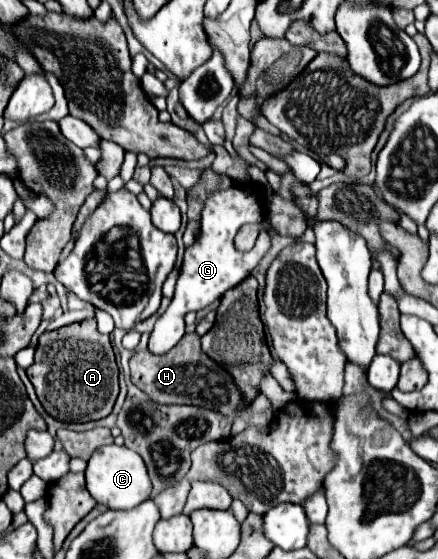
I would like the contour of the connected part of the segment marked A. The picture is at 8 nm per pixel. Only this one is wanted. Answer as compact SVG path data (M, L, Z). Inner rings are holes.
M94 318L44 332L36 346L36 362L26 372L44 410L60 422L106 418L118 396L118 366L110 338L96 330Z

